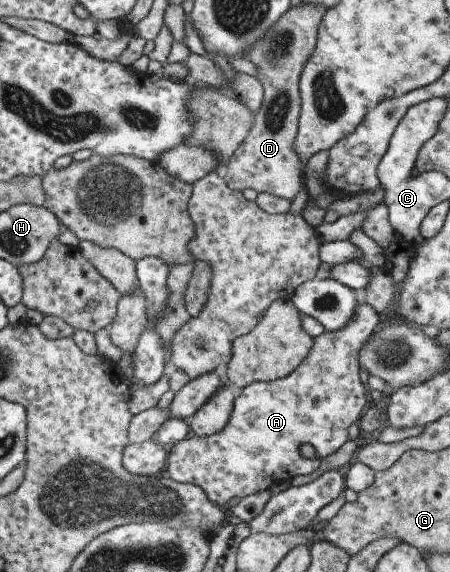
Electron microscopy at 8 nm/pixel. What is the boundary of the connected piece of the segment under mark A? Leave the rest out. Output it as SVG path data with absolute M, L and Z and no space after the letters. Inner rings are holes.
M362 299L351 321L342 330L322 332L313 338L306 358L289 375L273 381L247 384L233 400L227 423L217 433L183 438L167 449L163 474L174 482L199 486L211 503L226 509L226 502L230 498L241 499L269 488L272 484L289 481L293 476L304 476L316 470L320 458L336 452L347 440L348 426L355 424L362 416L366 393L358 377L359 350L381 319ZM302 444L310 444L319 458L303 458L298 451Z

